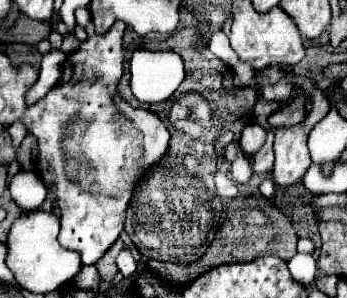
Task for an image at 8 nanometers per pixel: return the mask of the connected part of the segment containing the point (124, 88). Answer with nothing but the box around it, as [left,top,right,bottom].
[118,77,144,109]

